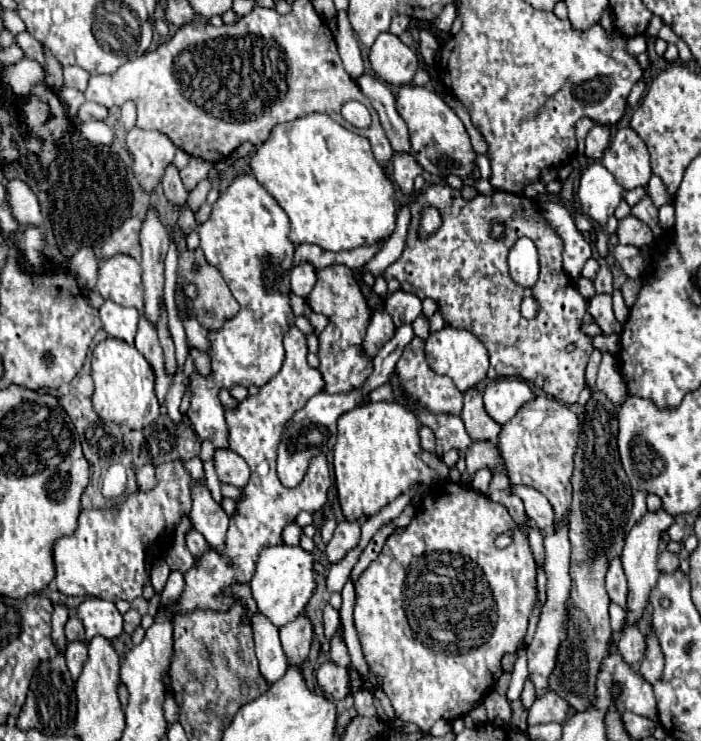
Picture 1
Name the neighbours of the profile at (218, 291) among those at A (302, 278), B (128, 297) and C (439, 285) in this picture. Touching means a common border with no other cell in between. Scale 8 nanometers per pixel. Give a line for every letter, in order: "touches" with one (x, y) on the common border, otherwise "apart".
A: apart
B: apart
C: apart

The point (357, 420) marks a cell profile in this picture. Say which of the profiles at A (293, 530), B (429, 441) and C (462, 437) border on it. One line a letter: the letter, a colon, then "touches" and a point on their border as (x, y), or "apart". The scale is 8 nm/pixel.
A: apart
B: touches (420, 438)
C: touches (417, 418)

